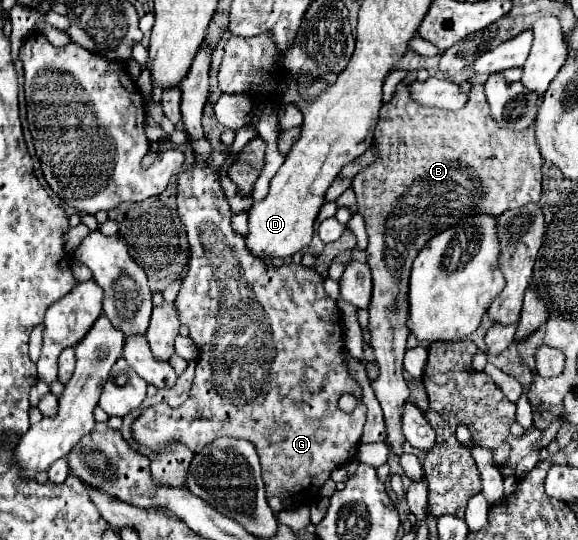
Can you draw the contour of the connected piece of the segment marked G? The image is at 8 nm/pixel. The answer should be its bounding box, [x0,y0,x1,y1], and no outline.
[131,43,367,513]

